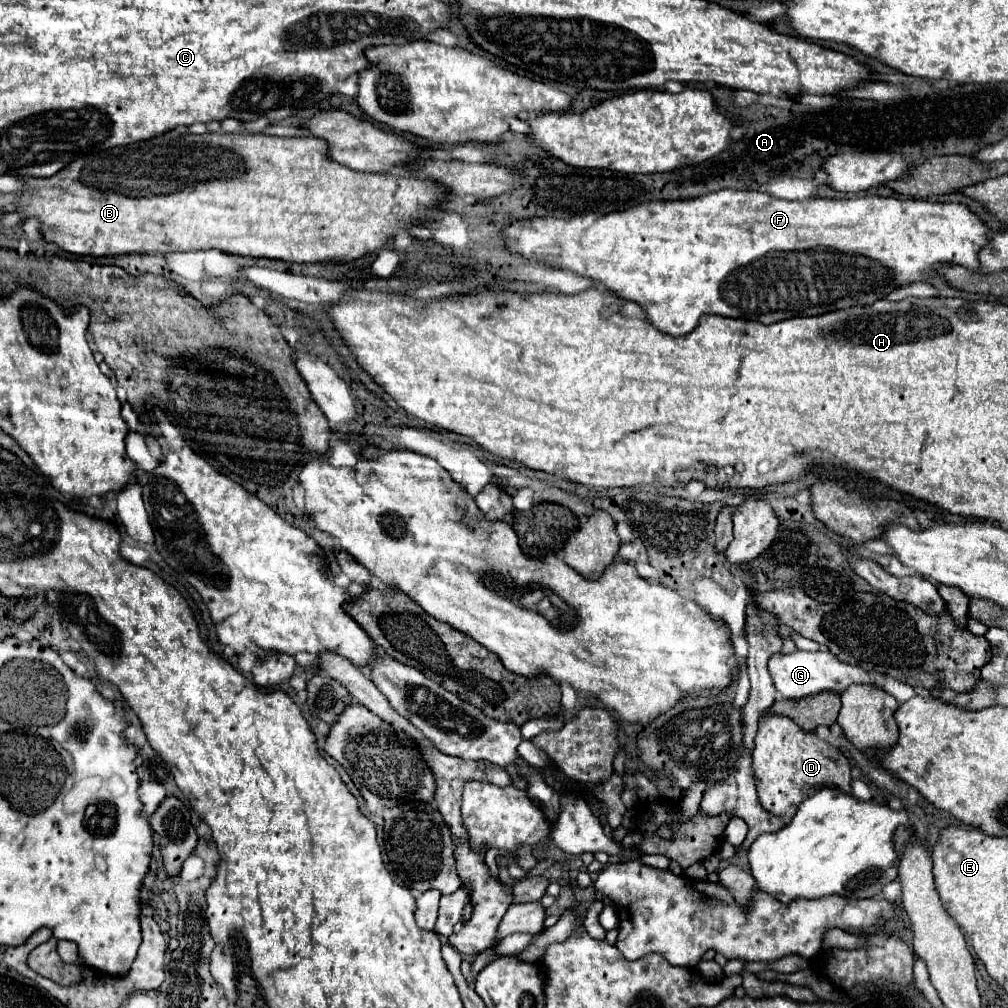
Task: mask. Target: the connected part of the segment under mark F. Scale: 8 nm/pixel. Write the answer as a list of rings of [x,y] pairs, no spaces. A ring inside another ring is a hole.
[[[718,190],[692,200],[680,202],[642,202],[640,206],[632,206],[624,212],[612,212],[604,216],[596,216],[586,212],[570,218],[548,218],[548,216],[530,216],[524,220],[516,220],[502,230],[504,248],[512,254],[520,254],[524,258],[534,258],[540,264],[574,272],[578,276],[590,278],[602,284],[606,290],[614,292],[620,300],[636,302],[646,312],[646,320],[660,332],[670,336],[684,336],[698,326],[698,320],[706,314],[758,320],[762,324],[774,324],[784,318],[794,316],[816,316],[830,310],[842,310],[856,304],[872,304],[882,298],[886,292],[906,286],[916,280],[924,280],[924,276],[938,268],[940,264],[978,264],[978,250],[988,242],[988,228],[982,224],[964,204],[934,204],[926,200],[898,200],[898,198],[880,198],[880,196],[864,196],[864,198],[842,198],[842,200],[826,200],[826,198],[808,198],[808,200],[780,200],[772,198],[764,192],[746,192],[746,190]]]

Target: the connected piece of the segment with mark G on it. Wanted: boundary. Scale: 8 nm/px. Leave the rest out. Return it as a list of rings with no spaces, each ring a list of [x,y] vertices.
[[[796,650],[794,654],[786,654],[786,656],[784,654],[774,654],[770,658],[768,668],[770,668],[770,674],[774,678],[776,690],[784,698],[806,698],[806,696],[820,694],[820,692],[842,694],[850,684],[870,684],[870,686],[876,686],[874,678],[870,678],[866,670],[840,662],[828,650],[818,650],[818,652],[800,652],[800,650]]]

